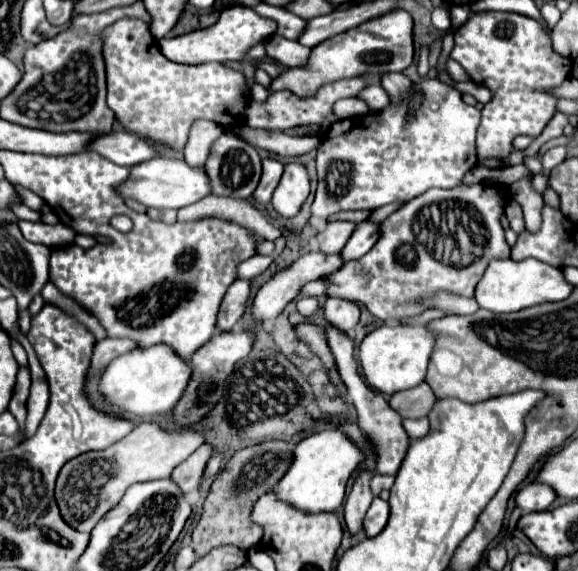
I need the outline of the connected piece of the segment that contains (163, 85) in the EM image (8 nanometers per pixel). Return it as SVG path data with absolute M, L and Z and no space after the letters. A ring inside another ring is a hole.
M118 20L104 30L104 60L108 72L108 106L114 110L116 120L134 134L152 140L160 148L182 152L196 120L212 120L222 128L244 126L248 110L248 82L246 76L220 62L208 62L198 66L186 66L170 62L156 46L156 38L150 38L150 30L142 20Z

